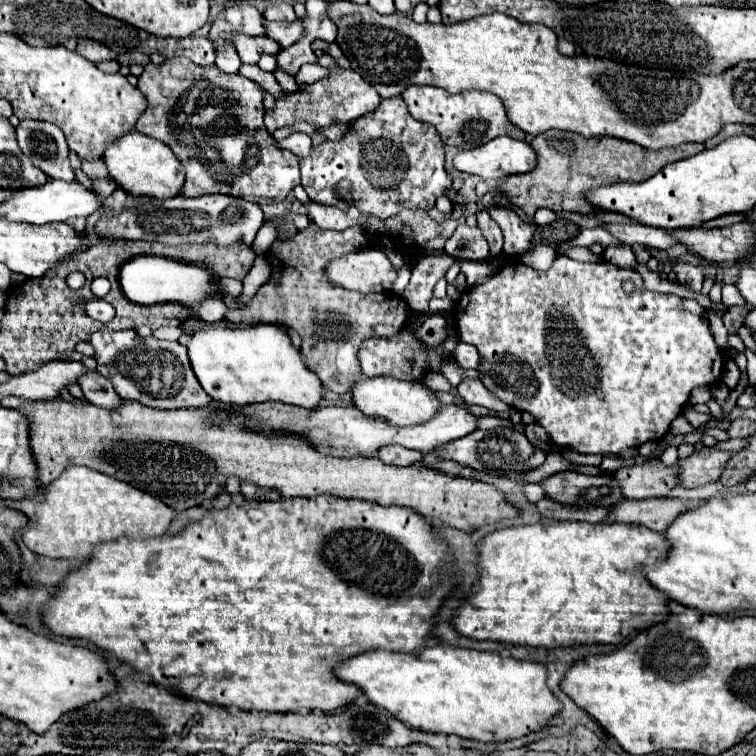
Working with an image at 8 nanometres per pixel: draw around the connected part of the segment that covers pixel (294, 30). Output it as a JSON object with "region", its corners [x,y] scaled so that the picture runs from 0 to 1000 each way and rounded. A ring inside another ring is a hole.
{"region":[[[351,26],[348,34],[353,37],[353,48],[364,50],[372,63],[390,58],[403,45],[403,37],[396,26],[390,26],[390,29],[356,29],[356,26]]]}

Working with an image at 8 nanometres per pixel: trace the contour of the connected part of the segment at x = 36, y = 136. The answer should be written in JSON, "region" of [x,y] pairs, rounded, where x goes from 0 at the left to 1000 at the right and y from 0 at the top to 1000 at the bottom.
{"region":[[[30,159],[22,167],[25,196],[41,209],[44,220],[57,225],[65,235],[97,241],[99,228],[91,220],[91,196],[83,175],[73,164]]]}

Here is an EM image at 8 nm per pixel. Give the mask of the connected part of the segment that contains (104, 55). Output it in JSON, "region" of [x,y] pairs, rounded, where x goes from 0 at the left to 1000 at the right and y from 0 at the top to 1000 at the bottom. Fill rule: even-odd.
{"region":[[[107,50],[104,58],[102,58],[102,69],[110,77],[115,77],[118,82],[123,82],[123,85],[131,85],[136,79],[155,79],[155,71],[149,66],[144,66],[142,61],[136,61],[136,58],[126,56],[126,53]]]}

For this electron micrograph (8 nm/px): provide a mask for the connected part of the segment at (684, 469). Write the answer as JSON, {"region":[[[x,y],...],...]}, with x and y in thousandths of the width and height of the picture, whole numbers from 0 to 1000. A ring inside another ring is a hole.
{"region":[[[967,579],[962,585],[954,585],[954,593],[927,593],[917,598],[911,606],[901,608],[898,622],[898,640],[906,646],[919,646],[930,640],[948,638],[954,630],[954,614],[959,619],[962,608],[975,601],[978,595],[991,590],[993,579]]]}

